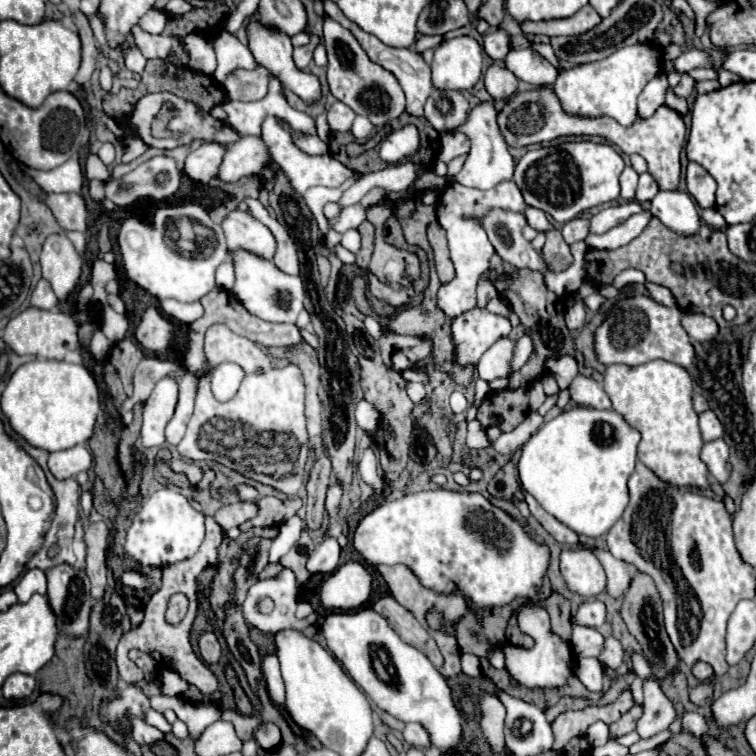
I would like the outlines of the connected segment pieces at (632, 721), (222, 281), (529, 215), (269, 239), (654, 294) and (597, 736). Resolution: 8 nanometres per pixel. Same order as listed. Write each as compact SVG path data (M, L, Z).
M634 706L618 722L610 724L610 736L616 738L616 736L624 736L624 734L632 732L636 728L636 722L638 722L640 716L642 716L642 706Z
M224 262L224 264L218 268L218 272L216 272L216 284L218 284L220 288L224 288L224 290L230 292L232 286L234 286L234 282L236 282L234 268L232 268L230 262Z
M526 208L526 212L524 212L524 216L526 216L526 220L528 220L528 224L534 228L534 230L538 230L538 232L548 232L548 230L554 230L554 224L546 218L546 214L542 212L542 210L538 210L538 208Z
M242 210L230 212L222 222L222 230L226 234L230 254L246 250L264 260L272 260L276 252L276 240L272 232L248 212Z
M646 282L645 286L648 289L649 295L655 301L662 303L668 307L677 305L675 298L669 289L650 282Z
M596 722L596 724L592 724L588 730L586 730L586 734L584 734L584 738L590 742L590 746L604 746L608 740L610 740L610 736L608 736L608 726L604 724L604 722Z

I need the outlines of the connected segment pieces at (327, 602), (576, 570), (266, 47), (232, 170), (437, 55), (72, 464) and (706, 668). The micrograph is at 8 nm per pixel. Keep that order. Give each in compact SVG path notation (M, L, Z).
M346 562L320 586L320 604L326 610L354 610L368 602L372 576L358 562Z
M562 550L560 570L570 592L590 598L606 590L606 574L590 550Z
M250 16L250 24L248 24L248 36L250 36L250 50L256 58L258 64L262 64L264 68L268 68L282 84L282 88L294 92L300 100L304 100L308 106L314 106L322 100L322 86L320 86L320 80L314 76L314 74L308 74L300 68L296 68L294 60L292 60L292 44L290 44L290 38L286 34L282 34L280 30L276 28L264 28L260 22L258 22L258 16Z
M242 136L232 148L228 148L218 178L224 182L236 182L250 174L260 174L270 162L268 146L262 136Z
M470 36L446 40L434 52L432 82L438 90L470 90L482 74L482 48Z
M74 446L68 450L52 452L48 458L48 468L58 480L66 480L76 476L78 472L86 472L92 466L92 454L86 446Z
M696 662L696 664L692 666L692 674L694 674L698 680L708 680L708 678L714 676L714 670L712 670L712 666L706 664L706 662Z

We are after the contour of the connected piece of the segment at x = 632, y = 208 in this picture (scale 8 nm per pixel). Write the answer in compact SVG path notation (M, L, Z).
M624 202L618 206L604 208L590 218L590 232L592 234L604 234L610 228L618 226L620 222L624 222L628 216L638 214L638 212L642 212L642 206L638 202Z

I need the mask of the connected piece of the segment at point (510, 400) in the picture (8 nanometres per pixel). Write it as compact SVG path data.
M504 390L504 392L490 392L482 406L478 408L478 420L488 426L498 426L502 432L510 432L524 420L528 414L528 390Z

